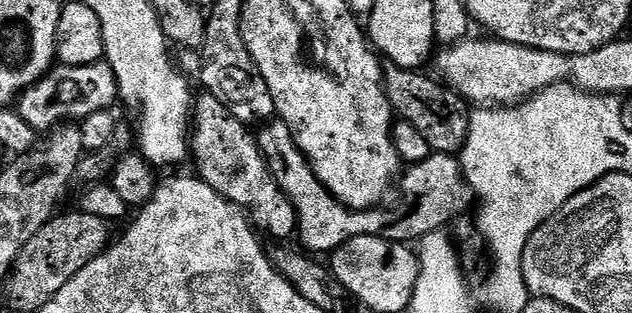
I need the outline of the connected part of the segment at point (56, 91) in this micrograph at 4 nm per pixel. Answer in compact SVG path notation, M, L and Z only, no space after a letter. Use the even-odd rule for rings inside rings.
M101 59L89 65L57 64L49 69L48 74L42 80L36 81L20 94L18 98L18 112L30 127L37 131L48 131L55 126L65 123L79 123L85 117L111 110L113 108L111 105L117 104L117 101L116 76L111 67L108 66L107 60Z

